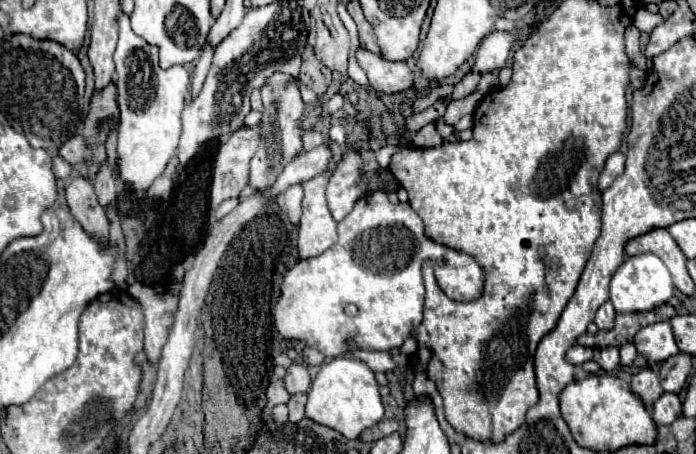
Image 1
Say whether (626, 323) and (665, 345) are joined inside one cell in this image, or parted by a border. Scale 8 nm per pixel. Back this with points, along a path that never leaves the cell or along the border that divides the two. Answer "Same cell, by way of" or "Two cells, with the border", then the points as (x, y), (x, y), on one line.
Two cells, with the border (633, 343), (635, 336), (643, 328), (649, 326), (649, 324), (670, 321)

